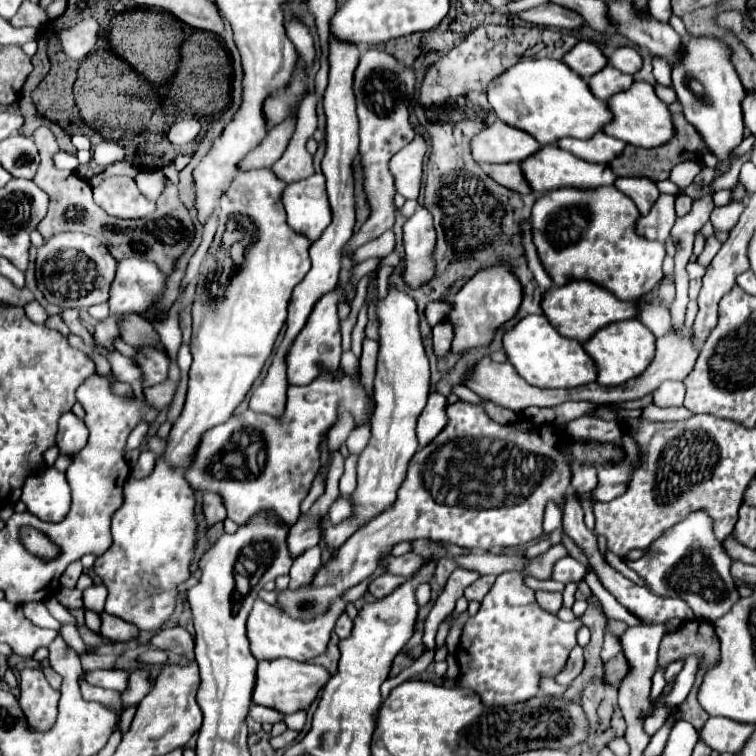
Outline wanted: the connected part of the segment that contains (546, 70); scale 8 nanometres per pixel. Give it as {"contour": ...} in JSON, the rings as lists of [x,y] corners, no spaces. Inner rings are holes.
{"contour":[[[534,59],[512,65],[488,85],[486,97],[500,121],[530,133],[540,145],[556,143],[562,137],[590,139],[610,121],[606,103],[592,95],[582,77],[556,59]]]}

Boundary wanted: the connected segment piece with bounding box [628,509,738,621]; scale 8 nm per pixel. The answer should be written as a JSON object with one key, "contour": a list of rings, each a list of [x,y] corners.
{"contour":[[[702,509],[688,513],[674,529],[666,529],[666,533],[648,547],[648,553],[634,563],[628,561],[628,567],[644,579],[648,591],[658,597],[680,597],[692,607],[696,617],[708,621],[716,621],[728,613],[738,599],[730,575],[730,557],[722,541],[714,537],[714,521],[710,521]]]}

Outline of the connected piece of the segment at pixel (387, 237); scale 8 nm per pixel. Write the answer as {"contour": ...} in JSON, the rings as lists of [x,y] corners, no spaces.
{"contour":[[[393,230],[359,247],[352,255],[353,261],[360,263],[372,257],[386,257],[395,248],[396,237]]]}

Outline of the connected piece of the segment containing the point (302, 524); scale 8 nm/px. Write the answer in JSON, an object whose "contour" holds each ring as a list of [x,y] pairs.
{"contour":[[[334,453],[332,465],[326,479],[326,491],[318,497],[318,501],[312,505],[312,509],[306,515],[300,515],[300,519],[290,527],[288,533],[288,549],[292,557],[298,557],[306,549],[320,543],[324,525],[328,521],[328,509],[336,501],[338,493],[338,479],[344,473],[344,457],[340,453]]]}

